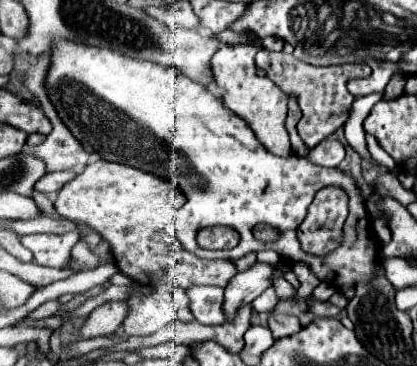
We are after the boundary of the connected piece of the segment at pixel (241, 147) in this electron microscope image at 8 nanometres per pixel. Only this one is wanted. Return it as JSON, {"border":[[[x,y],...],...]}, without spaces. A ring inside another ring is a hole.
{"border":[[[56,42],[52,54],[52,66],[48,70],[48,96],[62,118],[62,122],[70,128],[74,138],[84,146],[86,152],[96,152],[100,158],[108,162],[120,162],[148,174],[156,174],[168,182],[176,182],[180,192],[186,196],[186,204],[176,212],[174,220],[168,224],[168,232],[178,236],[182,246],[198,256],[208,260],[238,260],[250,252],[274,250],[282,260],[292,264],[304,262],[310,266],[312,274],[330,282],[336,290],[354,288],[360,282],[370,282],[376,276],[376,260],[380,258],[380,240],[376,238],[368,210],[362,200],[360,184],[350,178],[340,168],[326,168],[310,162],[306,156],[298,156],[290,152],[288,158],[272,154],[252,132],[252,128],[232,110],[228,110],[218,96],[214,96],[206,86],[192,82],[188,76],[178,70],[144,62],[136,58],[128,58],[124,54],[116,54],[106,48],[90,48],[74,42]],[[340,184],[350,198],[350,214],[344,226],[344,246],[332,254],[332,258],[308,258],[300,250],[300,242],[296,238],[296,228],[302,222],[308,206],[312,204],[314,194],[328,186]],[[256,224],[270,224],[280,230],[280,238],[276,242],[264,244],[252,236],[252,228]],[[206,226],[230,226],[240,234],[240,244],[232,250],[202,250],[196,244],[196,232]]]}

